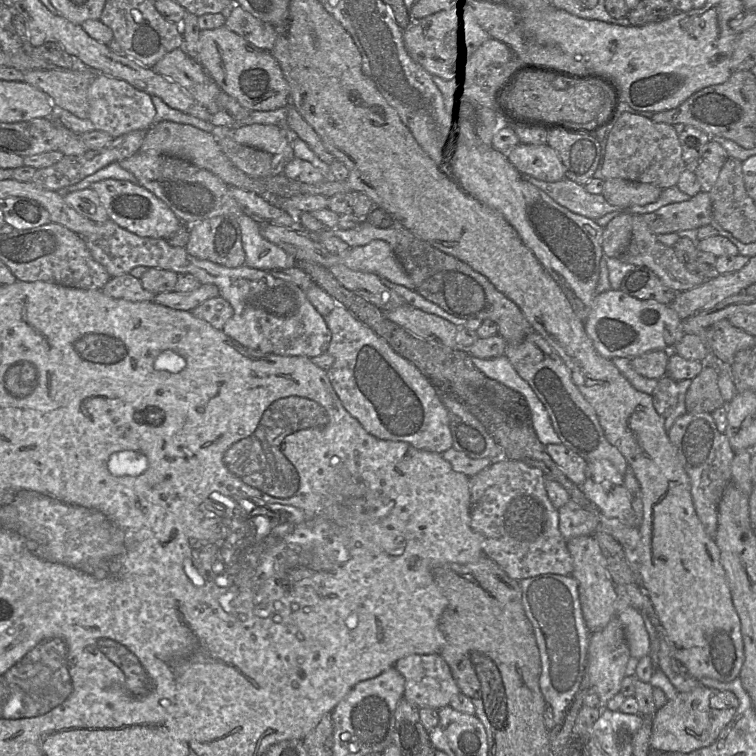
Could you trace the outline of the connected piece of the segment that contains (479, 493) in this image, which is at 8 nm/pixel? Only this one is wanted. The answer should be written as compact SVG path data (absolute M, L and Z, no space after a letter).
M500 459L475 476L470 477L470 517L471 527L479 535L484 555L496 562L512 579L544 574L571 575L572 558L566 540L559 530L559 513L548 498L545 489L546 476L539 468L511 460Z

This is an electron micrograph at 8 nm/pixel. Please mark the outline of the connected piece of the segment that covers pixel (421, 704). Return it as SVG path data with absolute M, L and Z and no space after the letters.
M411 654L400 658L395 667L405 678L404 698L418 708L438 710L461 692L440 654Z

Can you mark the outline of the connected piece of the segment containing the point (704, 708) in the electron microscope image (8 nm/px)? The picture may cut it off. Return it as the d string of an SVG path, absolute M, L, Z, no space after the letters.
M706 686L691 692L679 693L651 717L651 750L691 753L710 746L735 715L739 700L730 691L720 691Z

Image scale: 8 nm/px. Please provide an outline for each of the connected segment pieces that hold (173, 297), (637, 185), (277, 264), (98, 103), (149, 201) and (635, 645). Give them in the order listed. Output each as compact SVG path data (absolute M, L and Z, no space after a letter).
M202 284L191 292L162 292L156 294L152 301L176 310L191 311L204 301L219 295L219 289L214 284Z
M610 178L605 179L602 195L611 205L628 208L656 201L662 190L650 183Z
M244 213L238 217L238 222L245 266L271 272L273 269L286 269L296 265L297 259L261 235L260 223Z
M97 74L89 86L87 101L94 129L108 133L113 139L132 131L147 131L154 124L155 107L151 96L126 81Z
M105 179L90 187L98 195L109 220L140 237L167 239L183 225L168 206L138 183Z
M629 606L617 613L625 633L630 657L640 659L650 654L650 637L639 610Z

